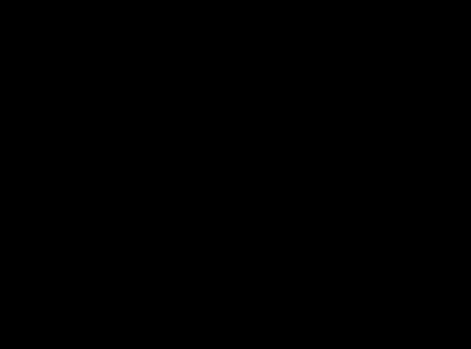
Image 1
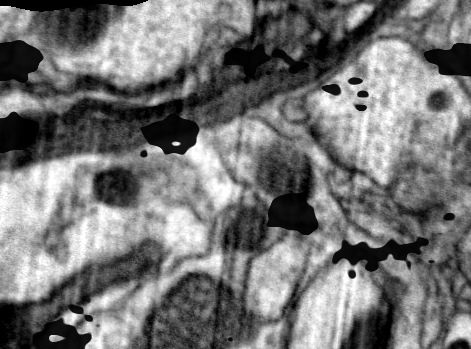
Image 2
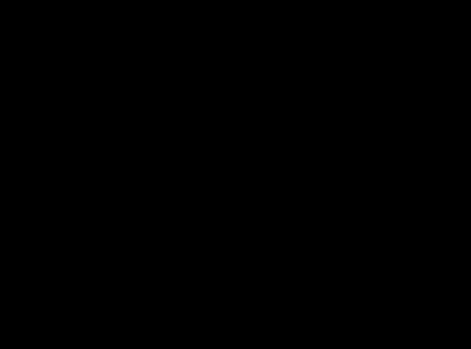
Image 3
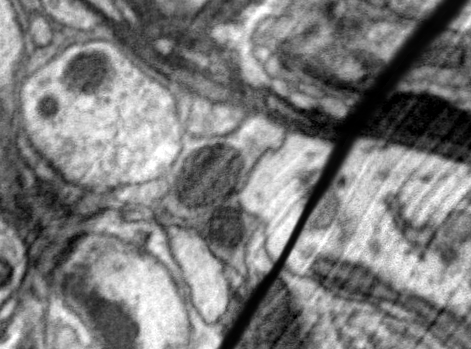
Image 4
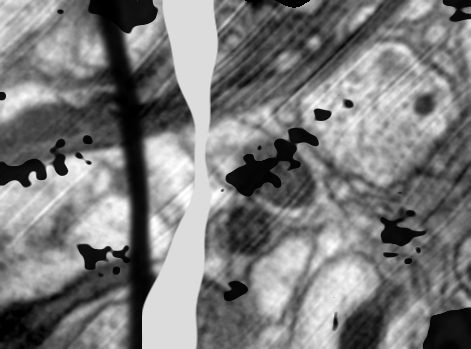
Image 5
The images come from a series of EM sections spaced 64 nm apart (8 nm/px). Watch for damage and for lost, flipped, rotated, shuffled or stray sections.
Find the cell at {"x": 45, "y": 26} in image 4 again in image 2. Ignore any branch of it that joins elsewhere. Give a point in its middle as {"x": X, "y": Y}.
{"x": 434, "y": 36}

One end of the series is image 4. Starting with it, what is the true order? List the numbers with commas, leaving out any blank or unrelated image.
4, 5, 2

